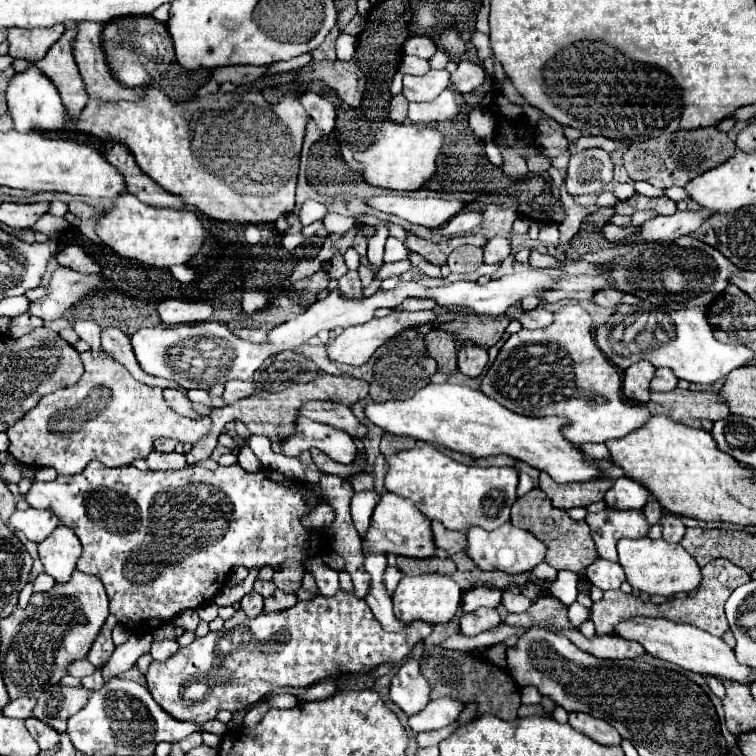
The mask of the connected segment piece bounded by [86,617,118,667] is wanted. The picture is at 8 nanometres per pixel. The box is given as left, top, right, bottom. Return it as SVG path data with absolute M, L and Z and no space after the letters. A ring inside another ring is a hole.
M108 617L100 635L98 635L92 644L90 651L88 652L88 661L96 667L102 667L108 659L110 659L113 651L115 650L115 645L112 640L112 629L116 625L116 617Z

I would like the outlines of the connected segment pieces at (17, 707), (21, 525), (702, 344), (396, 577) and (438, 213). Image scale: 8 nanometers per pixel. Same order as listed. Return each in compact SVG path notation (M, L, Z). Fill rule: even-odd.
M18 697L14 701L10 701L6 707L4 707L4 715L6 717L14 717L14 719L28 719L32 715L32 709L36 705L36 699L30 699L30 697Z
M26 509L26 511L16 511L10 517L10 527L14 531L22 531L30 541L36 541L36 543L44 541L58 525L60 521L52 511Z
M618 305L618 311L600 327L596 327L596 343L606 359L622 371L638 361L648 361L654 367L668 367L678 379L698 385L710 385L726 377L732 369L748 365L754 353L740 343L720 343L714 339L712 327L706 321L704 307L662 311L642 309L642 305Z
M386 567L386 573L384 573L384 587L388 589L388 595L394 593L398 581L404 577L404 573L400 573L398 567Z
M402 195L372 197L366 203L376 211L390 213L400 219L406 219L408 223L424 225L424 227L440 227L448 223L464 207L464 203L460 201L446 201L440 197L412 199L412 197L402 197Z

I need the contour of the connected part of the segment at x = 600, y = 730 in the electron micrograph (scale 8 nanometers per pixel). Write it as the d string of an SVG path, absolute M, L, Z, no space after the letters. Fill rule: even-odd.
M570 713L570 725L600 745L612 747L622 743L622 737L616 733L616 729L612 729L612 725L588 713Z

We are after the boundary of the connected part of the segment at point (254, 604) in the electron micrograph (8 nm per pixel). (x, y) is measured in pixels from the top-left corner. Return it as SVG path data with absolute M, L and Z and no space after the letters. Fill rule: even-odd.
M256 591L248 593L240 601L240 609L246 613L246 617L258 617L262 613L262 607L264 607L264 597L258 595Z

